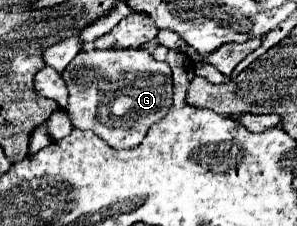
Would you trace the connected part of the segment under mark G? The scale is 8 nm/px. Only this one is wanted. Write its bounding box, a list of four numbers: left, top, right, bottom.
[62,49,172,149]

